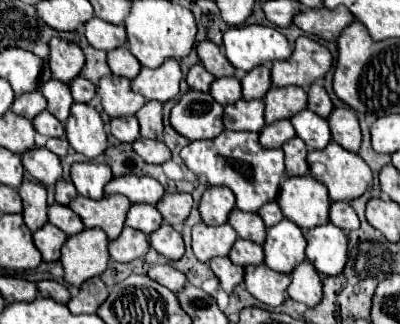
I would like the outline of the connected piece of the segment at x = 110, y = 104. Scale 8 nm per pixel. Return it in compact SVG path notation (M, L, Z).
M113 74L103 76L99 80L97 94L101 96L103 110L111 118L113 116L135 114L145 104L145 98L131 90L131 80L129 78L119 78L119 76L113 76Z

